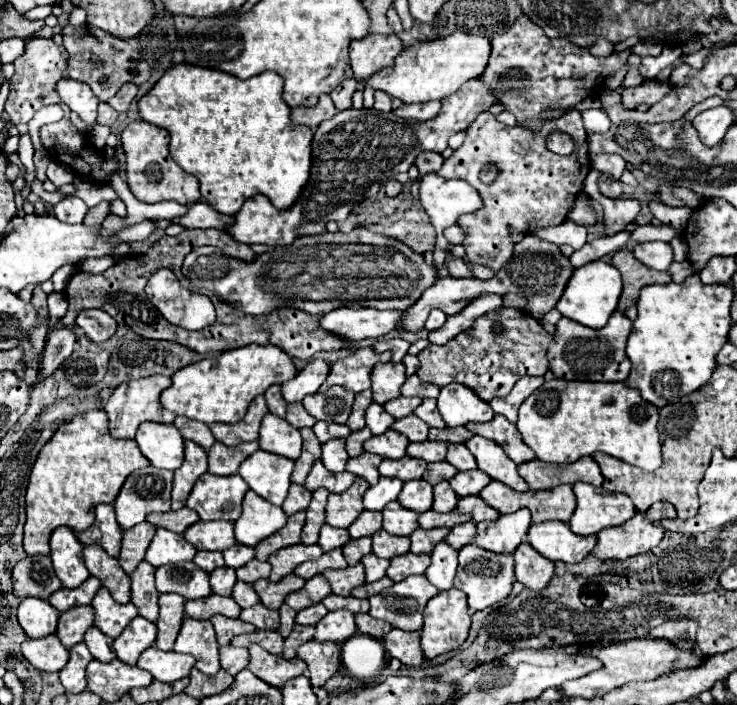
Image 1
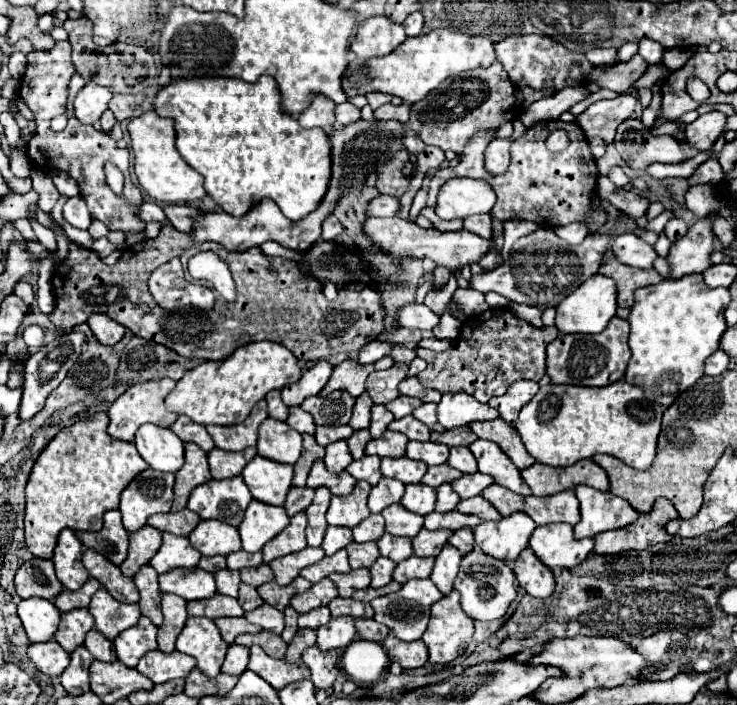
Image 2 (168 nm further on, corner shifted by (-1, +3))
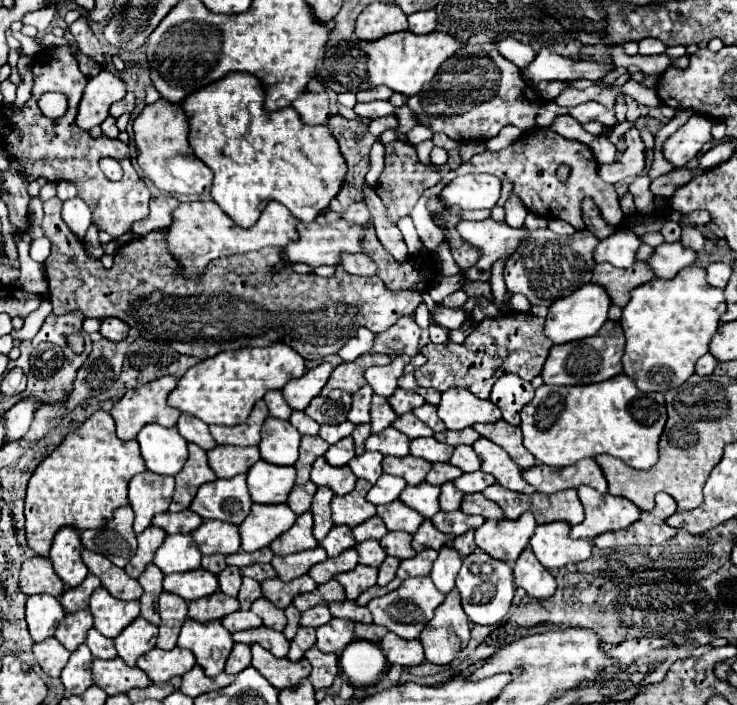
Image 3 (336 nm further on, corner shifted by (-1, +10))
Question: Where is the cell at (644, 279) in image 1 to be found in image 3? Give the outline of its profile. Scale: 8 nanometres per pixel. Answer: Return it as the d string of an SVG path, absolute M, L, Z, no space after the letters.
M634 262L630 268L614 268L612 264L596 264L592 282L602 286L610 302L624 308L630 300L630 290L642 286L654 278L650 266L646 262Z

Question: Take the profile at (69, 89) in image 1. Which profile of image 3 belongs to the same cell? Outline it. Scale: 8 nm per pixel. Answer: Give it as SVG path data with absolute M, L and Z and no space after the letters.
M102 70L98 76L90 78L84 96L78 106L76 124L82 130L92 130L108 118L108 110L114 102L126 96L126 84L110 70Z

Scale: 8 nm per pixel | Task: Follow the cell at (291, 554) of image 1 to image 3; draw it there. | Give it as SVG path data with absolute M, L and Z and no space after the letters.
M318 546L314 550L290 554L290 556L274 556L272 566L274 566L274 570L282 582L290 582L290 580L306 574L314 564L318 564L326 558L328 558L326 550Z

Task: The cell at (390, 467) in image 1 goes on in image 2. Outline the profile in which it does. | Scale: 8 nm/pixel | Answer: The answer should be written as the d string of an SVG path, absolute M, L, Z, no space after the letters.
M398 457L398 459L382 459L382 465L380 465L380 471L384 477L392 477L392 479L398 479L402 483L420 483L422 475L426 473L428 465L424 461L414 461L414 459L408 459L408 457Z

